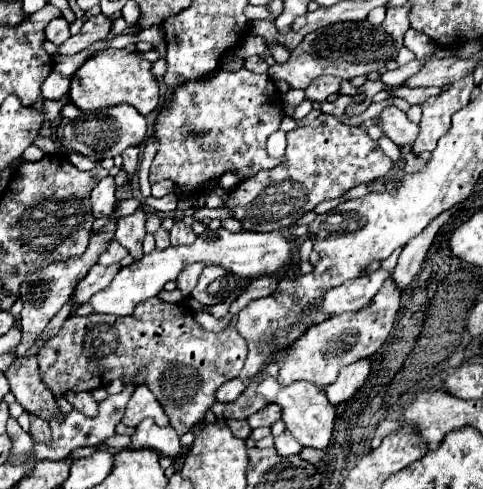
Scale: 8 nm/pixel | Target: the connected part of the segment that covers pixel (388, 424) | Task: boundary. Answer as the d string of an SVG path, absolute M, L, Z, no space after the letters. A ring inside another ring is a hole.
M384 419L384 421L380 421L378 427L376 427L376 435L374 435L374 439L372 439L372 447L378 447L380 441L382 441L386 435L398 431L398 427L400 427L400 423L398 423L396 419Z

